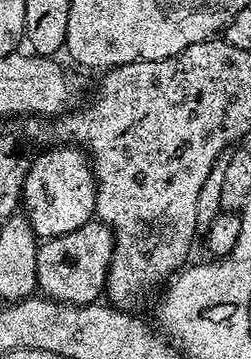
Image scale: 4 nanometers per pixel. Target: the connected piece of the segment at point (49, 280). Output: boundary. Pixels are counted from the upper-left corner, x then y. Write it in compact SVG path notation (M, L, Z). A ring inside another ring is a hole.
M99 220L88 221L67 235L50 237L38 244L36 288L50 301L67 305L94 304L104 294L112 260L113 233Z

